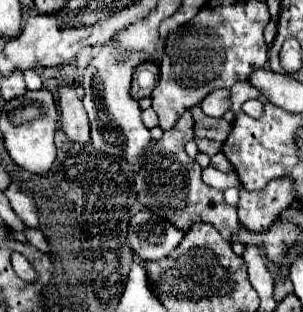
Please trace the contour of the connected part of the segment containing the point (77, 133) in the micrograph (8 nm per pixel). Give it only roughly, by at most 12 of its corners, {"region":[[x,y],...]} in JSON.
{"region":[[59,87],[61,127],[79,145],[89,145],[89,121],[81,91]]}

